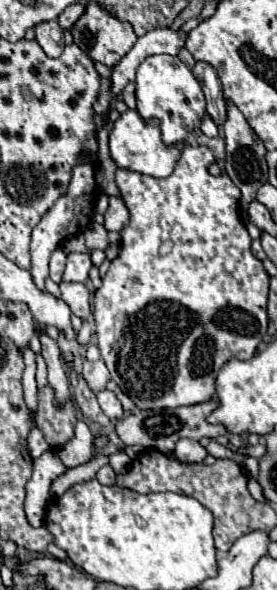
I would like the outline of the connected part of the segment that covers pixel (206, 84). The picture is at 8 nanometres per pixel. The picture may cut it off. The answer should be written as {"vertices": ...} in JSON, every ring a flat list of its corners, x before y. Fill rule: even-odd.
{"vertices":[[197,62,191,72,203,84,203,92,205,92,209,116,213,118,215,124,223,124,223,120,227,118,227,108,225,108,225,98,223,98,221,82,215,78,215,70,213,70,213,76,205,74,207,70,213,70,213,68,207,62]]}

